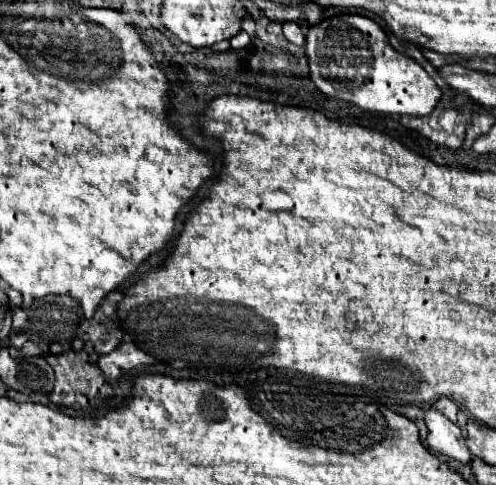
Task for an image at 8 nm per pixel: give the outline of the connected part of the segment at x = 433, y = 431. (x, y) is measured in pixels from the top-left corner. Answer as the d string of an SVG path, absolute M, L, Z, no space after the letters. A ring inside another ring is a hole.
M435 409L423 411L423 419L425 419L425 425L429 429L427 443L431 449L435 449L443 455L449 455L461 463L469 463L471 453L465 447L461 431L455 423L451 423L443 413L439 413Z

